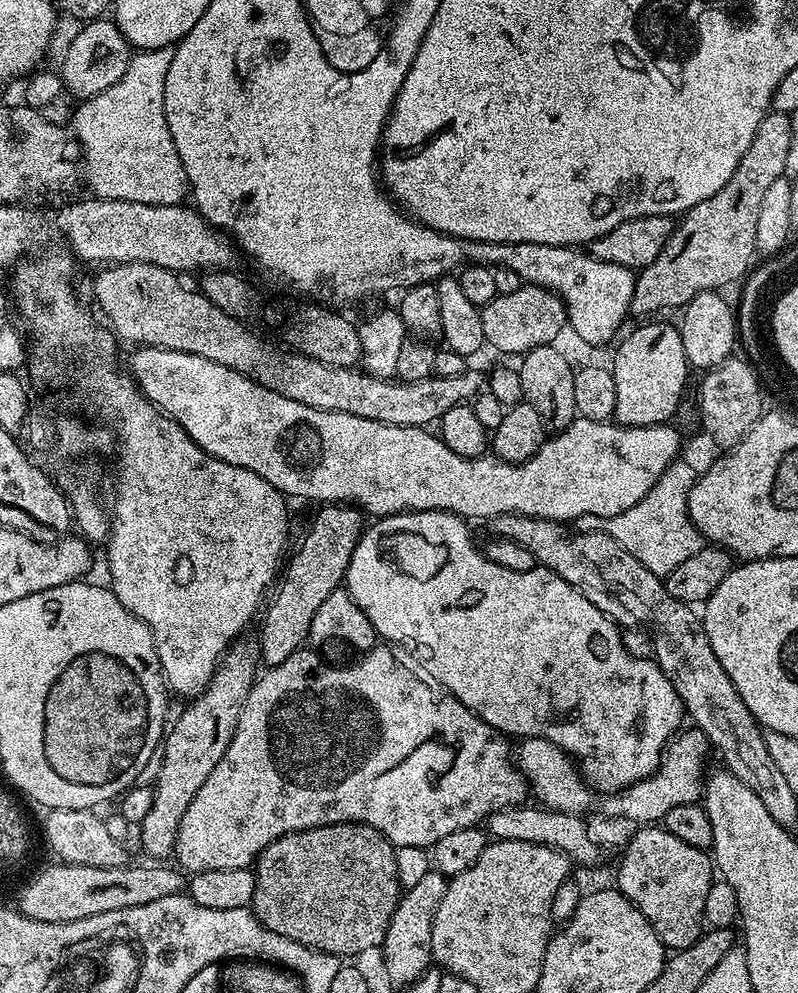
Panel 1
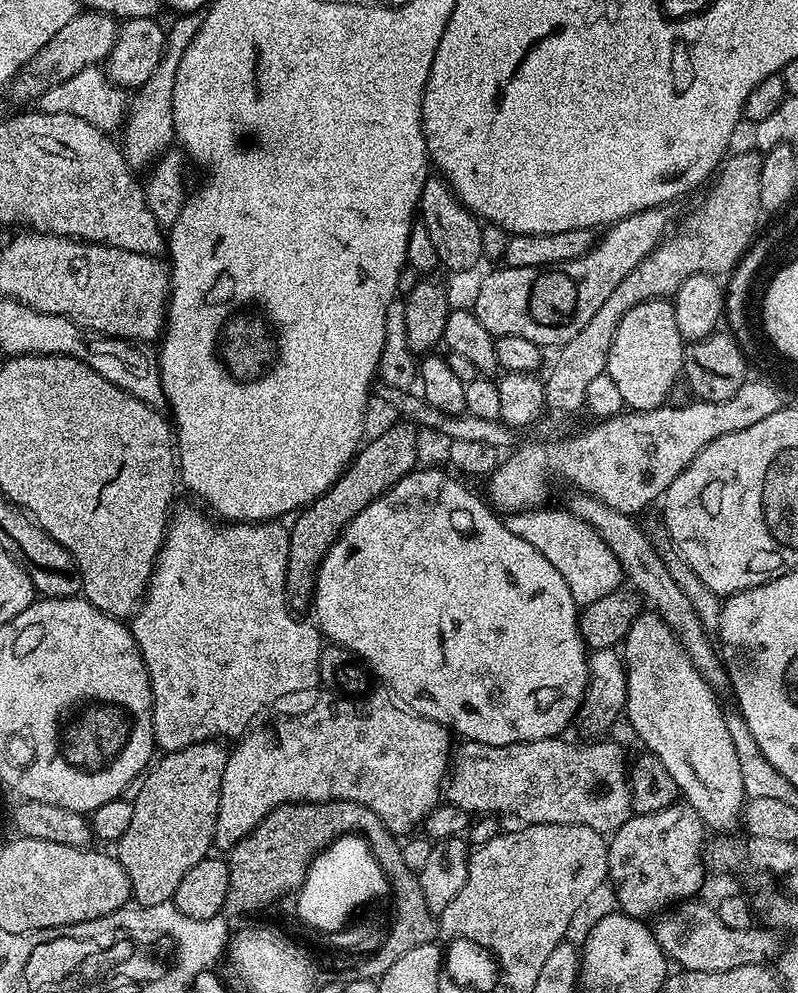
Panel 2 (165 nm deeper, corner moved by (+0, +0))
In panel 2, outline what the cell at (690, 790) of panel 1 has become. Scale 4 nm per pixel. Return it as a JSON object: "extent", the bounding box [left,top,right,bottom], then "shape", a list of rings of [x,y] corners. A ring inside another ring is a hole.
{"extent":[447,736,633,835],"shape":[[[559,736],[549,740],[521,740],[506,746],[486,746],[464,740],[461,748],[450,756],[447,803],[471,814],[505,812],[508,816],[517,816],[524,824],[584,825],[600,835],[611,835],[633,815],[626,756],[616,743],[607,740],[594,740],[588,746],[580,746],[564,739]]]}

